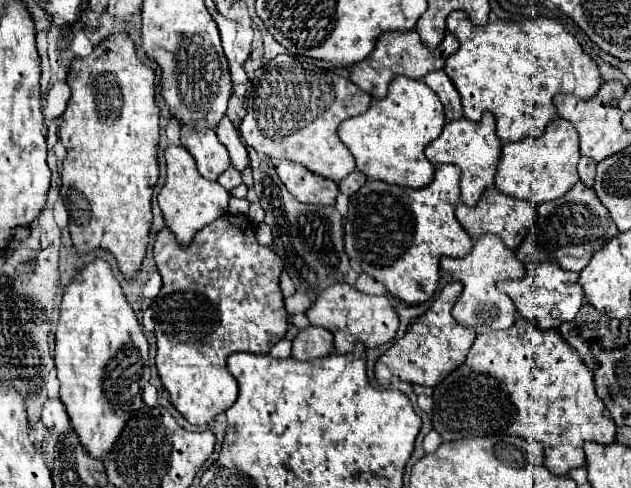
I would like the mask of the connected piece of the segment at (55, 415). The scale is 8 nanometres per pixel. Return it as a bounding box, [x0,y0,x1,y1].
[41,399,71,437]

